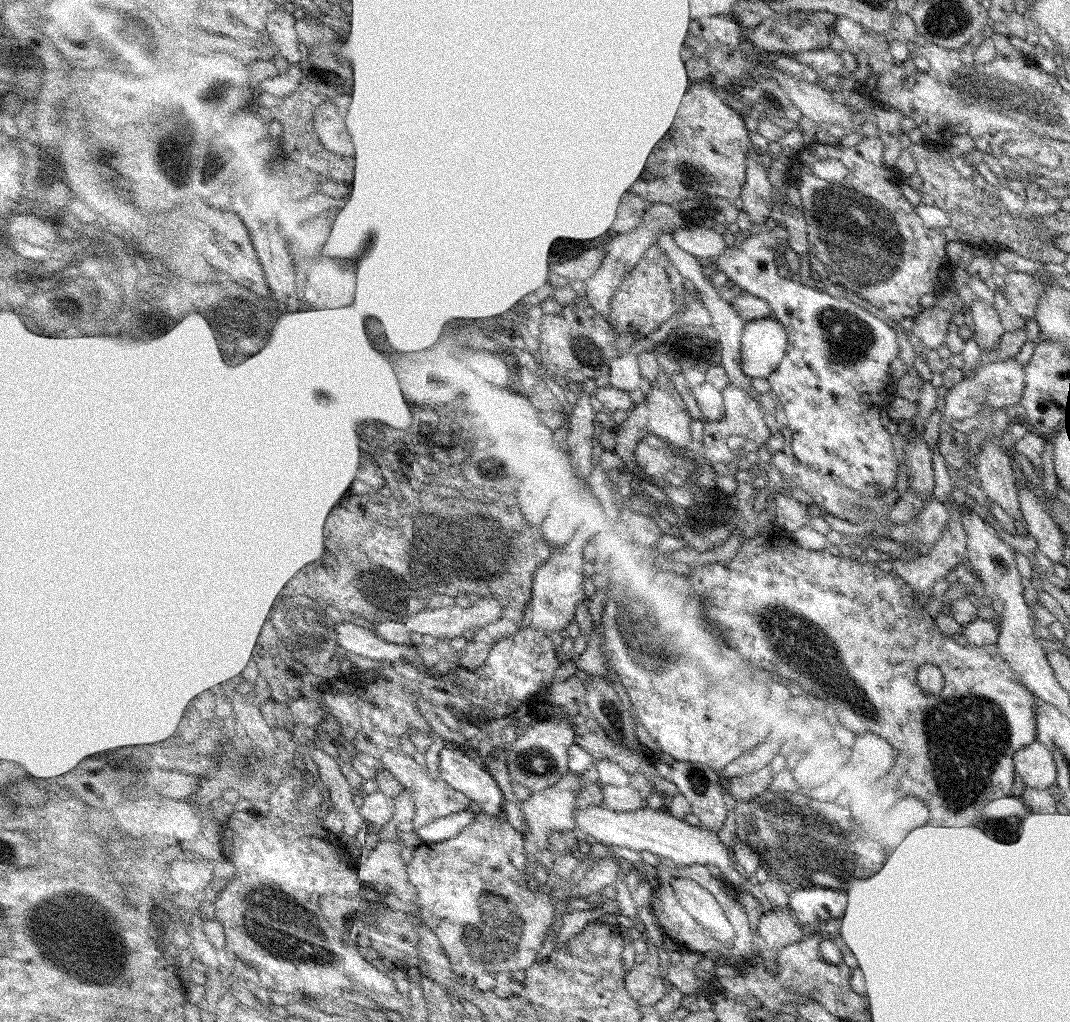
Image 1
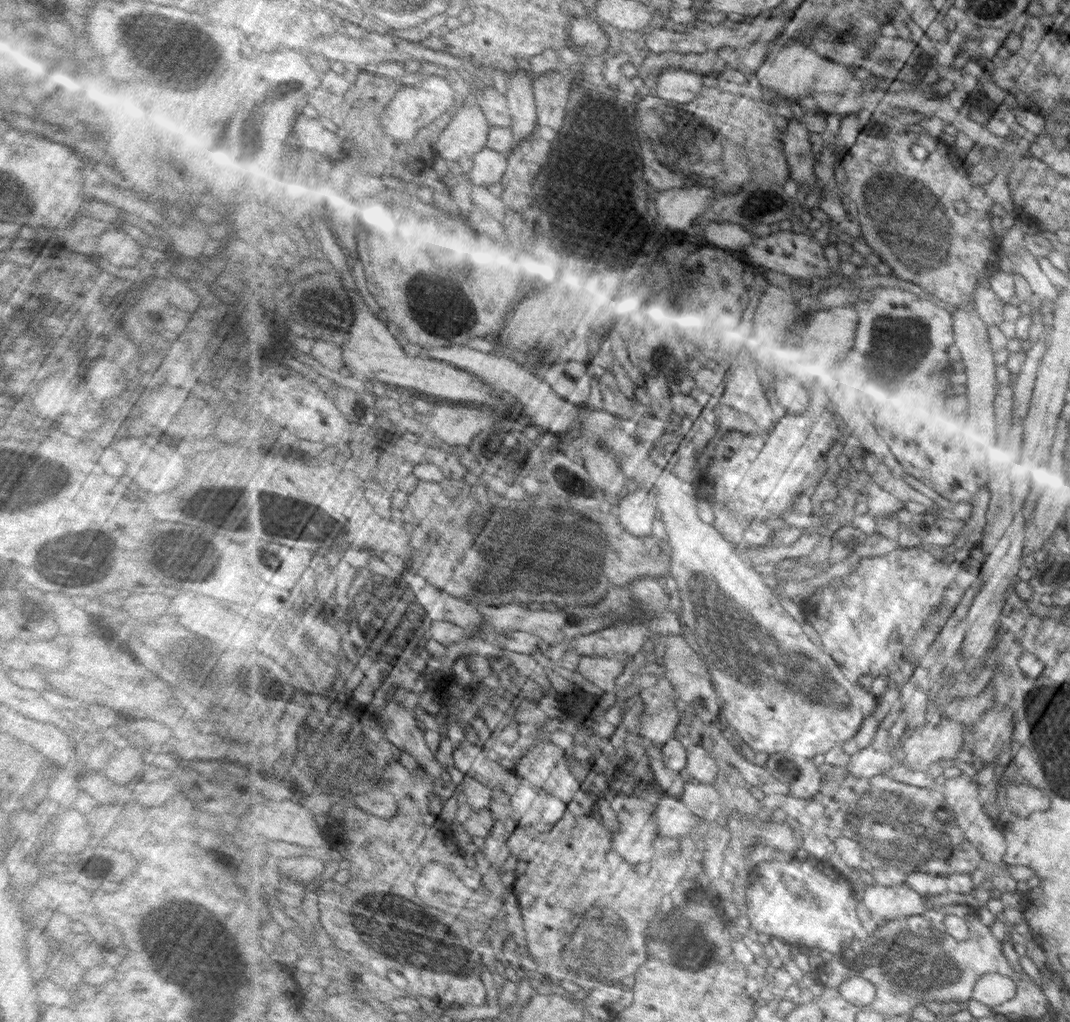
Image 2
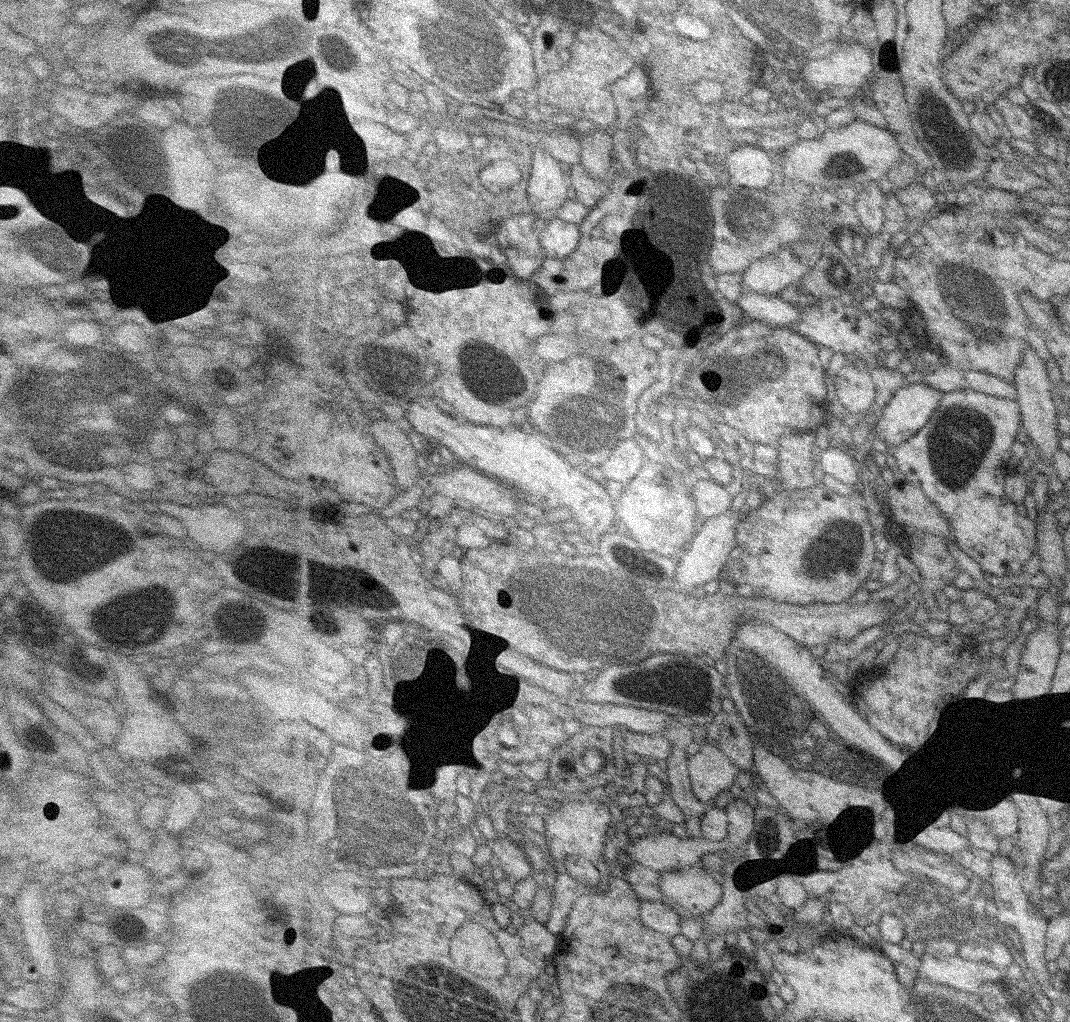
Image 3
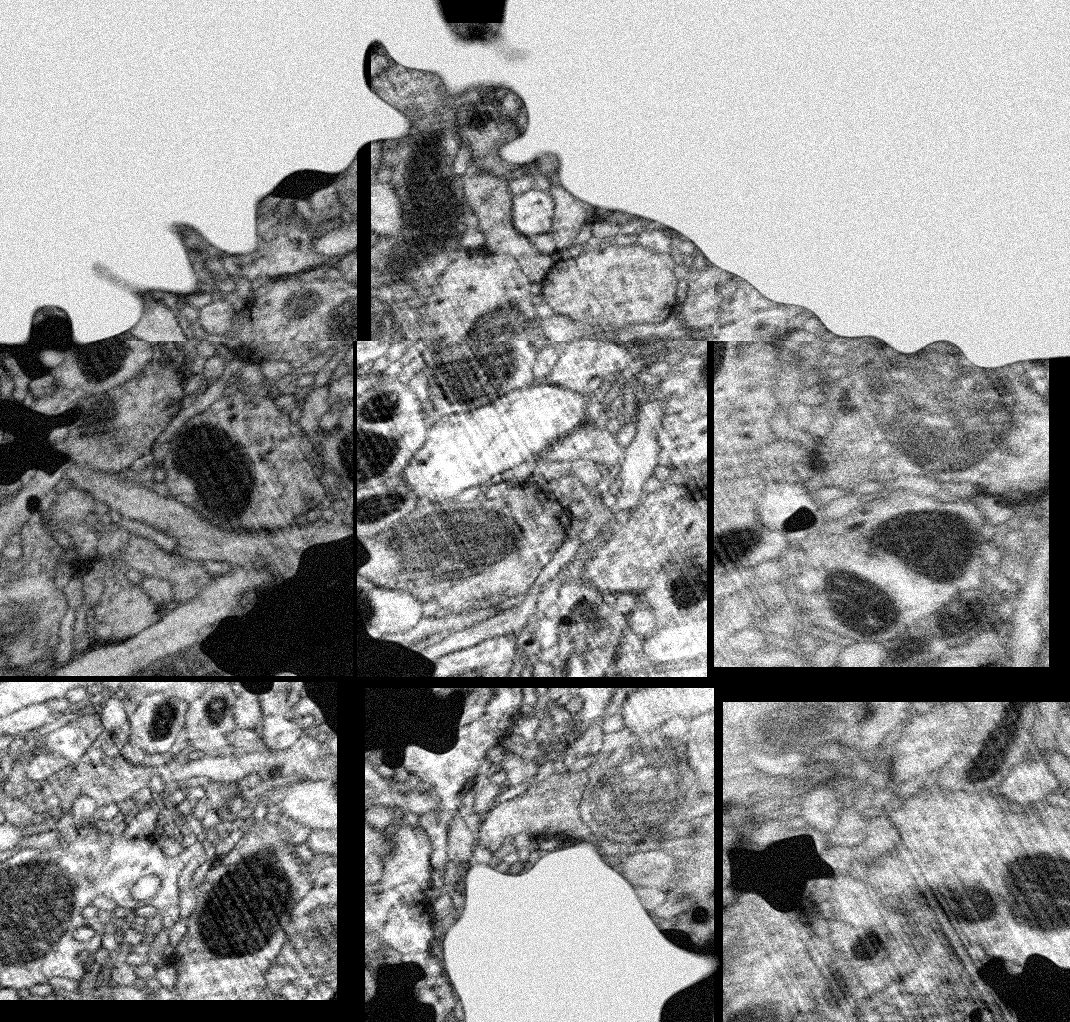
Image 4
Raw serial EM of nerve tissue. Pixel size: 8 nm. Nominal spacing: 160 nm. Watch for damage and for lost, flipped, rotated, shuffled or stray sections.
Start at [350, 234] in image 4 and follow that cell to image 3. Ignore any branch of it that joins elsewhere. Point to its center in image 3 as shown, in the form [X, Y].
[772, 310]

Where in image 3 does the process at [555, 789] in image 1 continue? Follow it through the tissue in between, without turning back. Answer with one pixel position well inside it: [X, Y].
[663, 918]

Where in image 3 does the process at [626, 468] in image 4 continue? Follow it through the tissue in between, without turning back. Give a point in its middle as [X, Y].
[397, 443]

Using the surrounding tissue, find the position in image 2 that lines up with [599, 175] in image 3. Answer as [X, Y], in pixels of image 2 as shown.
[523, 97]

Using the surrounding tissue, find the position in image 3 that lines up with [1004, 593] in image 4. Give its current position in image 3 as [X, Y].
[4, 586]

